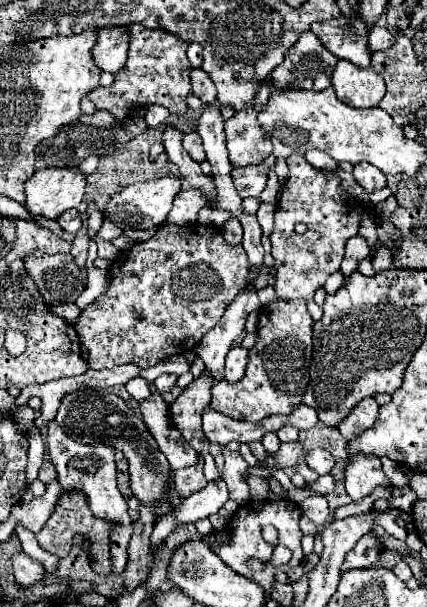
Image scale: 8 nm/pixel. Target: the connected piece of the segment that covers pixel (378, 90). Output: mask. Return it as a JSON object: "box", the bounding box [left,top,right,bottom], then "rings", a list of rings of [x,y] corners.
{"box":[332,60,386,108],"rings":[[[338,60],[332,72],[332,86],[340,102],[354,108],[374,108],[386,94],[384,78],[372,68],[360,68],[352,62]]]}

